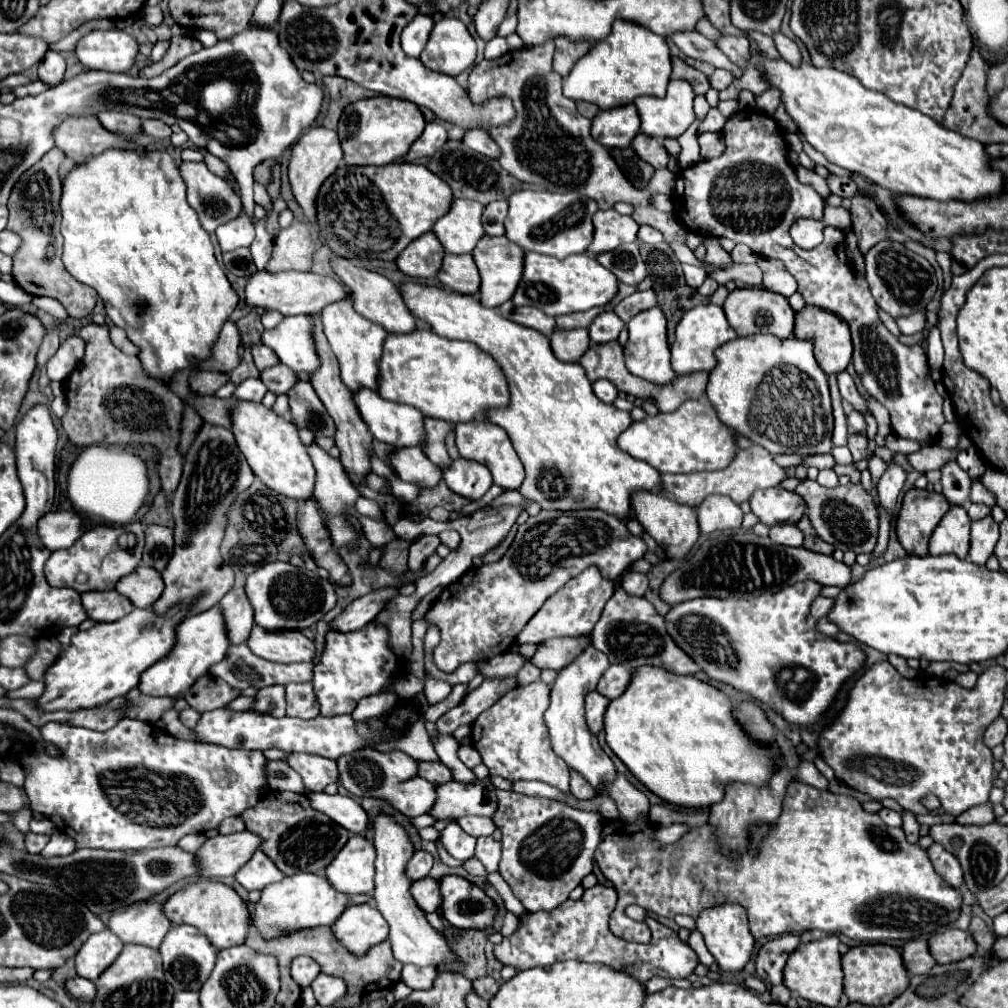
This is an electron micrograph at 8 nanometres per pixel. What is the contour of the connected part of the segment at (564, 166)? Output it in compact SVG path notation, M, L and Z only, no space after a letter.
M545 41L543 45L531 45L531 47L521 47L517 51L507 51L505 55L501 55L499 59L487 61L483 59L481 63L477 63L471 73L469 73L469 97L475 103L483 103L489 97L495 95L507 95L513 99L513 105L517 109L517 119L507 125L507 129L487 129L487 133L491 137L495 137L495 141L499 143L499 147L503 149L503 157L499 157L499 163L503 165L503 169L507 169L513 177L517 177L519 181L525 183L533 183L539 185L547 191L577 191L583 193L585 197L591 197L599 203L599 209L611 209L617 201L625 201L629 205L633 205L633 219L639 225L651 225L655 229L659 229L665 235L665 241L671 243L675 239L685 243L685 235L687 235L687 227L683 225L683 221L679 221L679 217L675 213L659 213L653 207L653 197L657 193L673 193L675 189L675 175L669 173L667 169L657 169L649 181L649 195L645 193L645 189L635 189L627 177L623 177L621 169L617 167L615 159L611 157L609 149L603 147L601 143L597 143L591 137L591 121L585 119L583 115L579 115L575 101L567 99L561 91L561 75L553 71L551 61L553 61L553 51L555 45L553 41Z

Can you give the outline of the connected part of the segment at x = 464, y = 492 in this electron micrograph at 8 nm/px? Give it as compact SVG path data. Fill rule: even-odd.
M467 459L453 461L453 467L443 471L443 479L453 493L469 501L479 501L493 485L491 471L487 471L485 465Z

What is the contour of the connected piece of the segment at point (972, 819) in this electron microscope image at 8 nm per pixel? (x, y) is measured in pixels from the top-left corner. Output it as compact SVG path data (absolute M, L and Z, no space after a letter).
M985 803L981 807L971 807L967 809L965 813L961 813L957 817L957 823L963 823L963 825L983 825L983 823L989 823L995 819L995 813L993 813L993 803Z

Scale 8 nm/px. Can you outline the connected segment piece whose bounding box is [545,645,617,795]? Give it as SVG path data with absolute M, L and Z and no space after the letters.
M593 645L587 647L571 665L567 665L565 669L559 671L557 681L551 687L551 703L549 709L545 711L545 721L549 727L549 735L551 735L551 745L553 751L579 775L583 775L587 779L587 783L595 789L597 795L605 793L605 787L609 783L615 781L617 771L613 761L607 757L607 753L601 749L597 735L591 733L587 719L585 719L585 697L587 693L591 693L599 679L603 677L603 673L609 667L609 659L599 653Z

